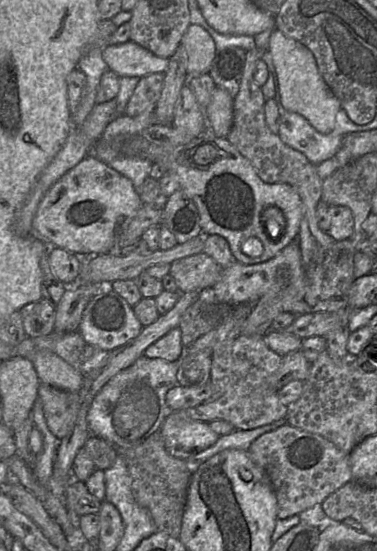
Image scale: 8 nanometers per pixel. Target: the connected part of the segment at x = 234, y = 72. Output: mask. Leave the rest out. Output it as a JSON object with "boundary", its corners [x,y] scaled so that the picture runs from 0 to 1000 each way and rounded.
{"boundary":[[[599,87],[576,94],[554,129],[573,156],[597,162],[621,180],[637,165],[653,105],[647,89]]]}

